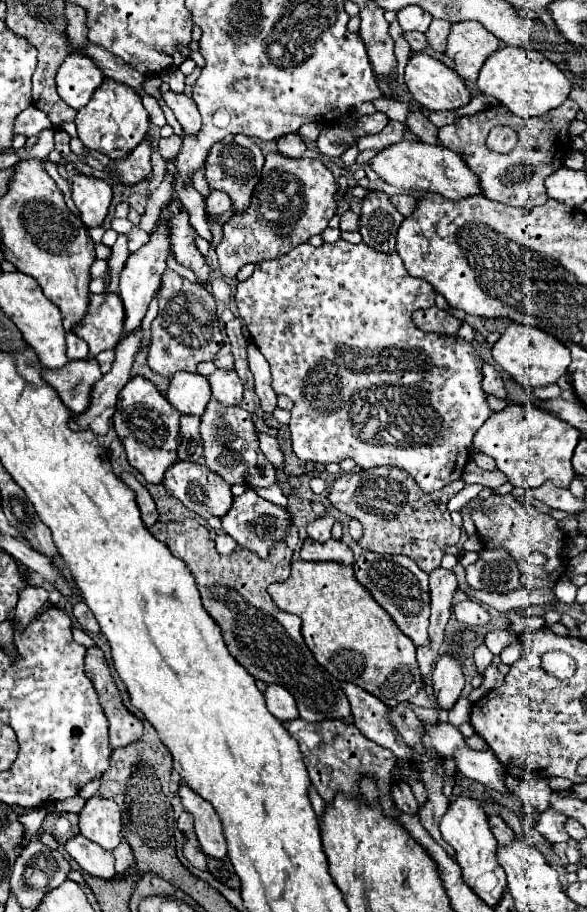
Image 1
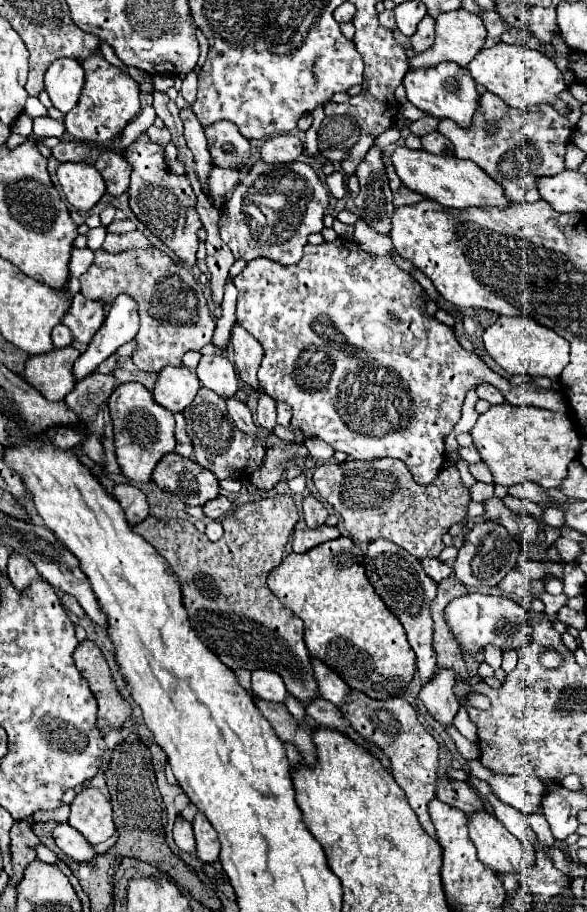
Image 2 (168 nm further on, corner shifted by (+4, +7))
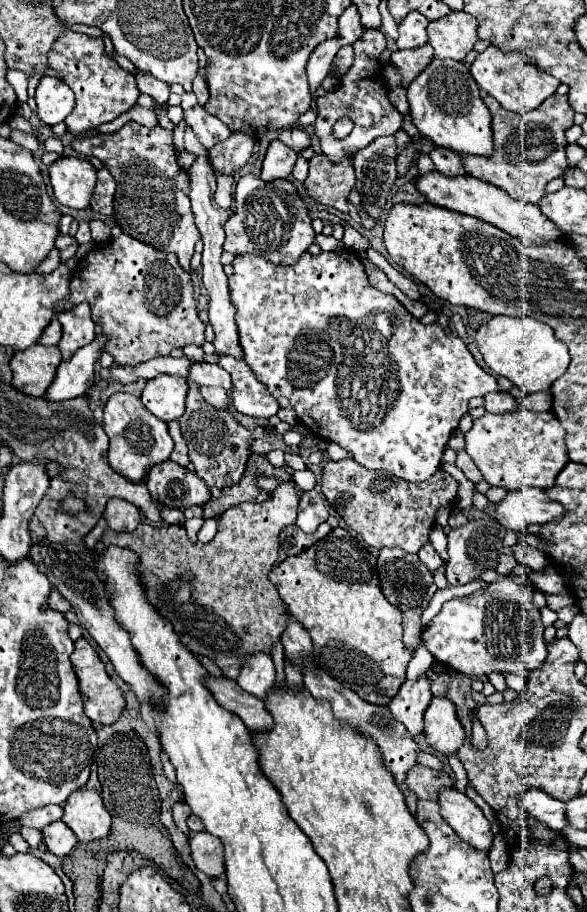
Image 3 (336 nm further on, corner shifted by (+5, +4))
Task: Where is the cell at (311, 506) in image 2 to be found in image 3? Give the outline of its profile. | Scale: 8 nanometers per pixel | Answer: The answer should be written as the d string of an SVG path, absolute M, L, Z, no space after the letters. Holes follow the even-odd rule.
M316 490L304 492L298 504L296 526L300 526L306 534L312 534L322 522L326 522L326 518L328 518L328 508L324 506L322 496Z

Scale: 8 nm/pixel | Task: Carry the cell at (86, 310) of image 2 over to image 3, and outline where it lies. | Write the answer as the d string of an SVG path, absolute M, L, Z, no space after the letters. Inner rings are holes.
M84 302L84 304L76 304L68 312L58 312L56 318L62 324L62 340L60 340L58 348L62 350L62 358L70 360L78 348L90 344L96 336L92 312L90 312L88 304Z

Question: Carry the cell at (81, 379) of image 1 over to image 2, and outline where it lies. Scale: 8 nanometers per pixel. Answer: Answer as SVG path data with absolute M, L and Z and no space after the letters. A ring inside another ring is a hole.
M63 347L51 349L43 355L29 355L23 371L23 379L41 391L49 401L63 401L67 393L75 387L73 361L79 357L77 349Z

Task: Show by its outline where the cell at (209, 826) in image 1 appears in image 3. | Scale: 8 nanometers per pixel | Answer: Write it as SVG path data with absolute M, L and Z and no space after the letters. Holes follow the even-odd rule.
M204 832L190 834L190 850L196 868L200 868L206 876L222 876L224 874L224 850L222 840Z

